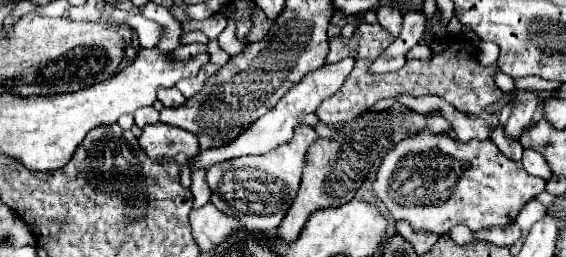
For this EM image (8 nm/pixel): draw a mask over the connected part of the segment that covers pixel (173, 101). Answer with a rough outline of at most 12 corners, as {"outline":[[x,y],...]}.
{"outline":[[175,87],[159,89],[157,99],[165,107],[179,107],[185,103],[183,93]]}

